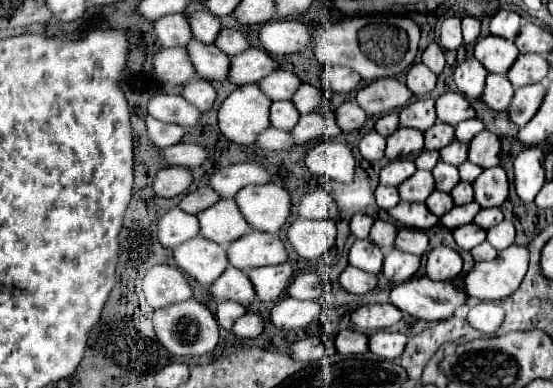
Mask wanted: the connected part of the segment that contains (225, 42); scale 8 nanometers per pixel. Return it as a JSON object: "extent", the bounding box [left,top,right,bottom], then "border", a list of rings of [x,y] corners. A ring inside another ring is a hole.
{"extent":[214,28,250,56],"border":[[[222,28],[216,42],[214,42],[222,52],[226,52],[228,56],[236,56],[236,52],[244,52],[250,44],[248,40],[242,36],[242,32],[232,30],[232,28]]]}

